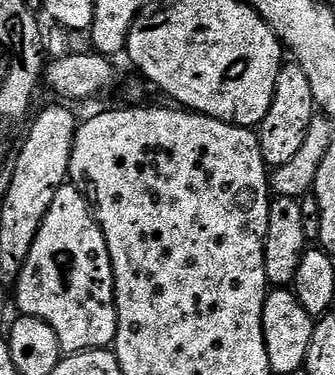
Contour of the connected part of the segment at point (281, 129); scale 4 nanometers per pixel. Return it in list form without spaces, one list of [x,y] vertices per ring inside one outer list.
[[[294,61],[285,62],[278,73],[278,85],[274,89],[274,101],[270,105],[270,113],[266,113],[258,128],[262,157],[268,168],[282,167],[297,156],[306,142],[311,121],[317,115],[318,108],[314,101],[314,92],[310,89],[310,80],[306,77],[306,69],[302,69]]]

